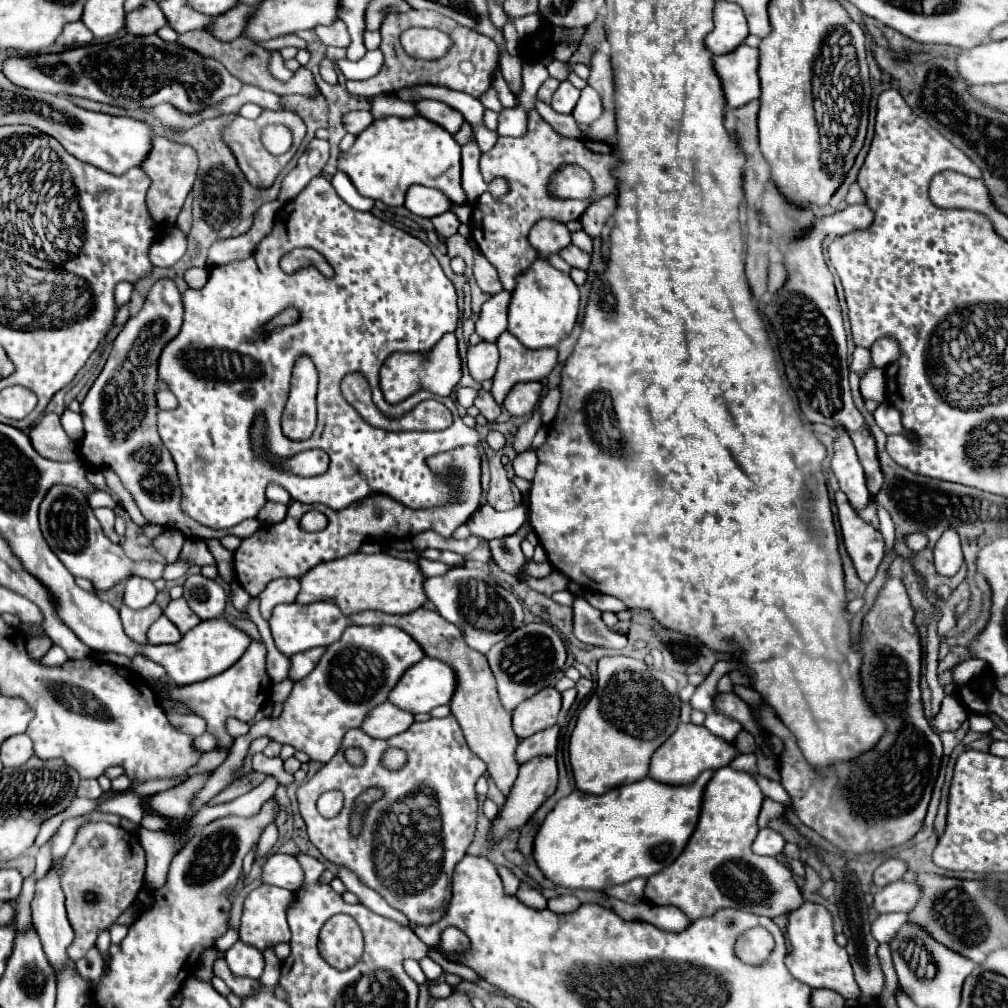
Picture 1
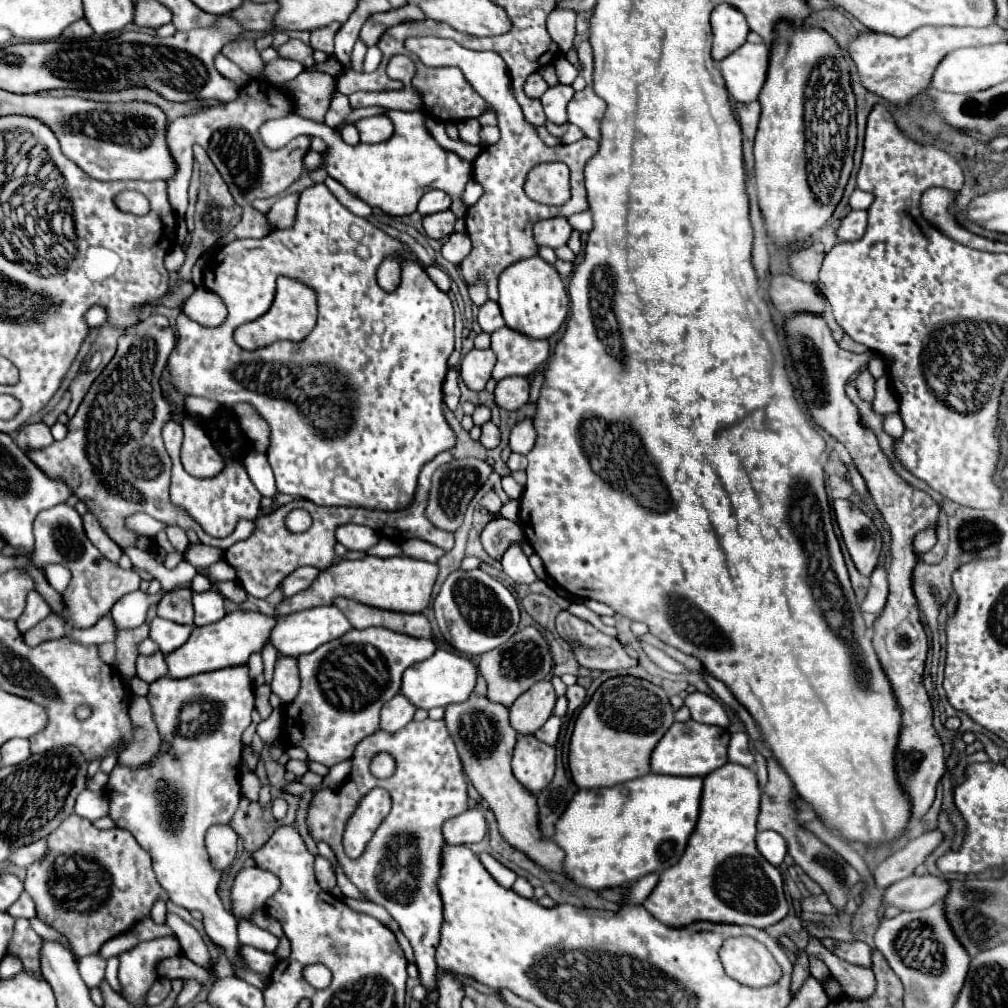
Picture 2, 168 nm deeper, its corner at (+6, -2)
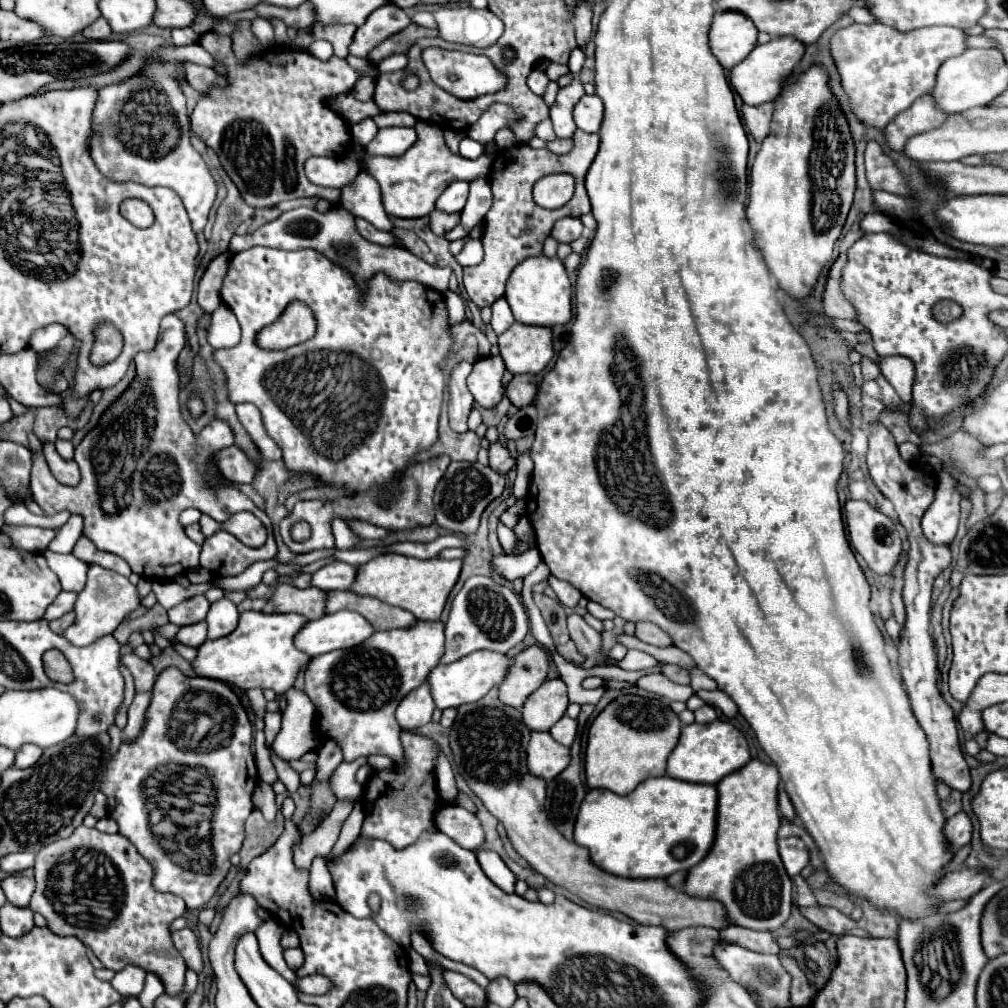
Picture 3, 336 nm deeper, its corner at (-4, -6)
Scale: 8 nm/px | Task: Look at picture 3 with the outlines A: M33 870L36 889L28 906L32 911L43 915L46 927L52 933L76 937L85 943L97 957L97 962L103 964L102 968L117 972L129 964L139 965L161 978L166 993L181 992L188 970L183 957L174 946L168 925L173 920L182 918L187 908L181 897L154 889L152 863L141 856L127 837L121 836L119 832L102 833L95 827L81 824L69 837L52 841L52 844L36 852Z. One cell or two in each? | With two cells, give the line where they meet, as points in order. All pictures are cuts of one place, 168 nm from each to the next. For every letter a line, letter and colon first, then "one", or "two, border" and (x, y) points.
A: one

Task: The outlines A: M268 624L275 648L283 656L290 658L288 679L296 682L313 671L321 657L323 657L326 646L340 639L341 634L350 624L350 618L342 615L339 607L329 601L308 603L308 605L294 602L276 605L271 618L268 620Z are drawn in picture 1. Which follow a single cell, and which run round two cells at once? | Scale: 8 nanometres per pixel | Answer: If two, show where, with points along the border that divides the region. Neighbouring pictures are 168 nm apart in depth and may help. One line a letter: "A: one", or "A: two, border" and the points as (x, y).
A: two, border (325, 646), (314, 646), (289, 657)

